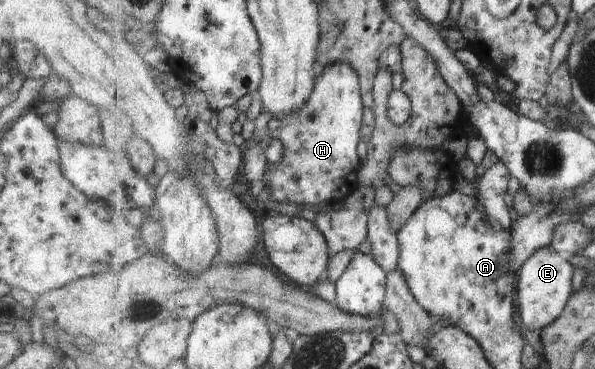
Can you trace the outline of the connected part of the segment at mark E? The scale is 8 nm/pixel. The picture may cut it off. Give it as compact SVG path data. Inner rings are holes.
M553 245L539 249L528 259L519 273L516 291L518 316L528 329L543 330L563 316L574 297L574 277L576 267L570 263L567 254L558 251Z

